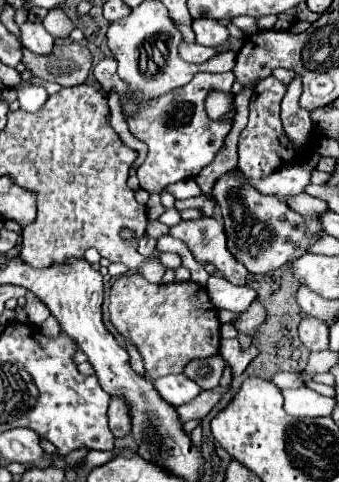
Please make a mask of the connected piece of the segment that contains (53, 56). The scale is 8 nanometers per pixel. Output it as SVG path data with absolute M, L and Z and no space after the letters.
M77 42L55 44L49 56L37 56L25 50L25 46L21 46L21 50L21 64L25 64L25 68L31 70L33 76L43 78L47 82L57 82L61 86L83 84L93 66L89 48Z

